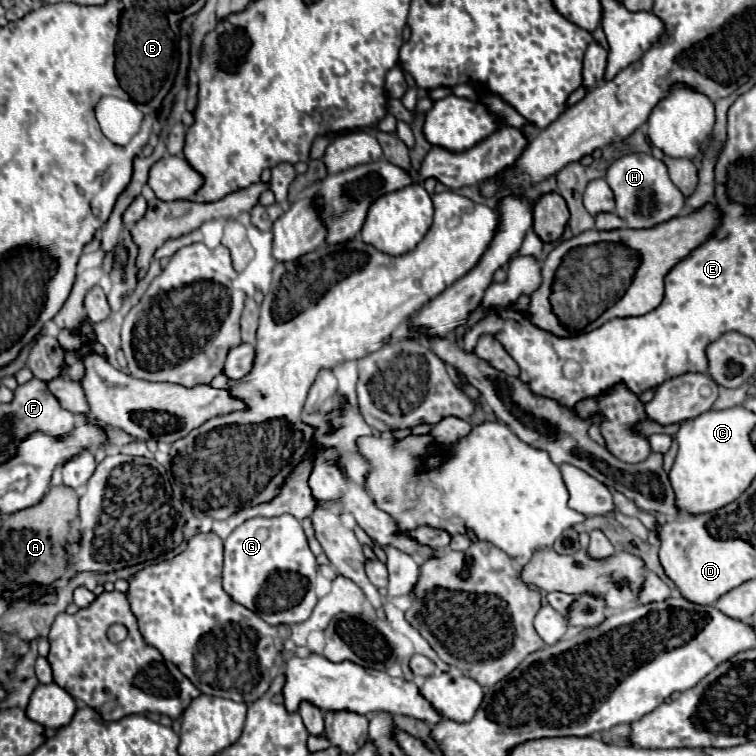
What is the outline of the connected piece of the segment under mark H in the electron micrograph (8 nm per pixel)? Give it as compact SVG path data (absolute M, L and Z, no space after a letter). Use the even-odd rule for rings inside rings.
M627 154L621 156L619 160L615 160L609 170L607 170L607 184L611 186L613 194L615 194L615 202L617 202L617 216L625 220L625 224L629 228L651 228L653 222L661 224L667 222L675 216L679 216L685 208L685 196L681 194L681 190L671 182L669 174L667 174L667 166L653 158L651 154ZM653 194L653 214L649 214L649 218L645 218L645 214L637 214L637 202L641 202L641 198L647 198Z

